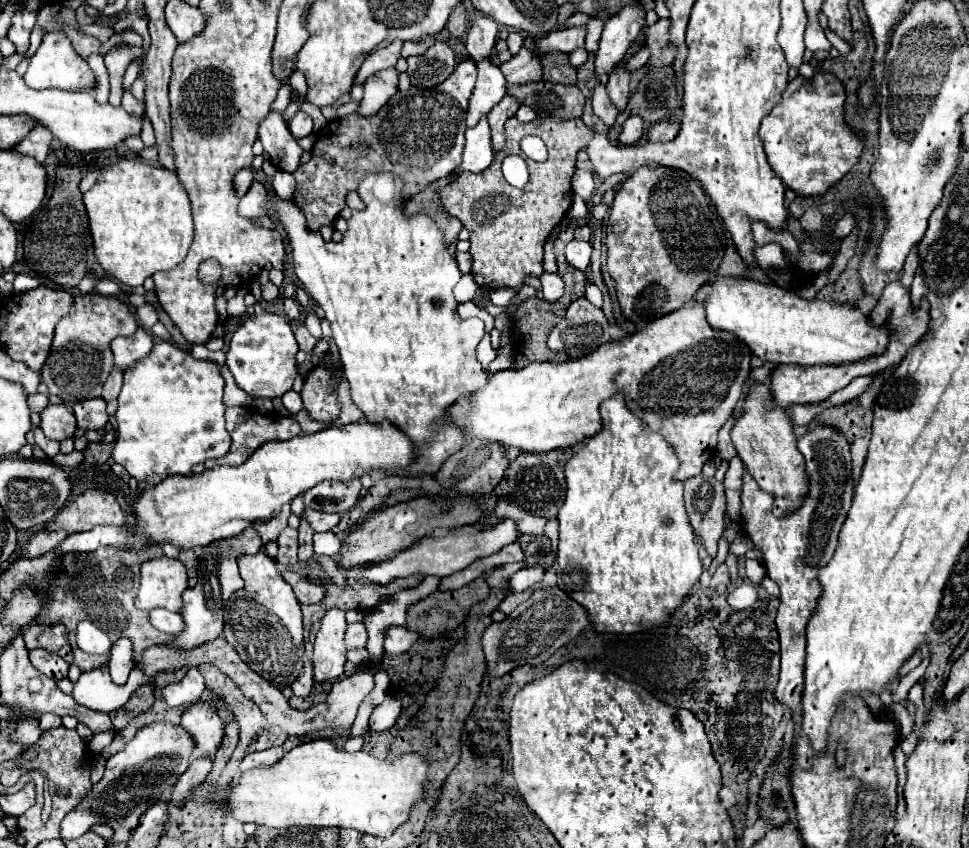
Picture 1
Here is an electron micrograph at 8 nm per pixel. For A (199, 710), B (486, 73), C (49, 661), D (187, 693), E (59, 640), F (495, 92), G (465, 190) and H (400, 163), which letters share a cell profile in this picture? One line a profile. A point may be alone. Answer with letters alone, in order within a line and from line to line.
A
B F
C
D
E
G
H

